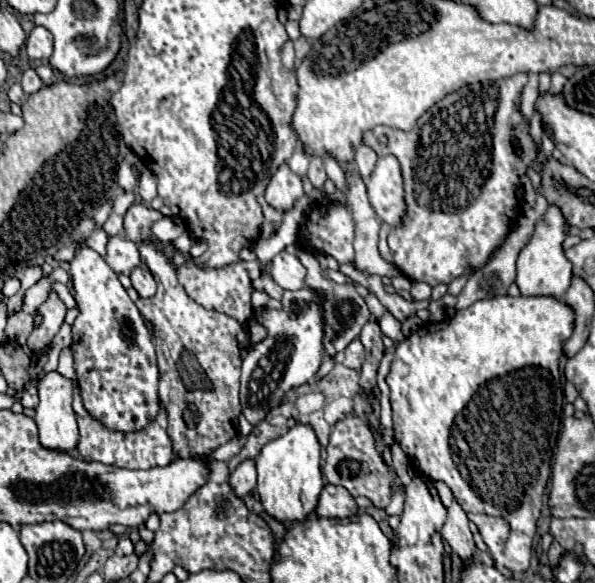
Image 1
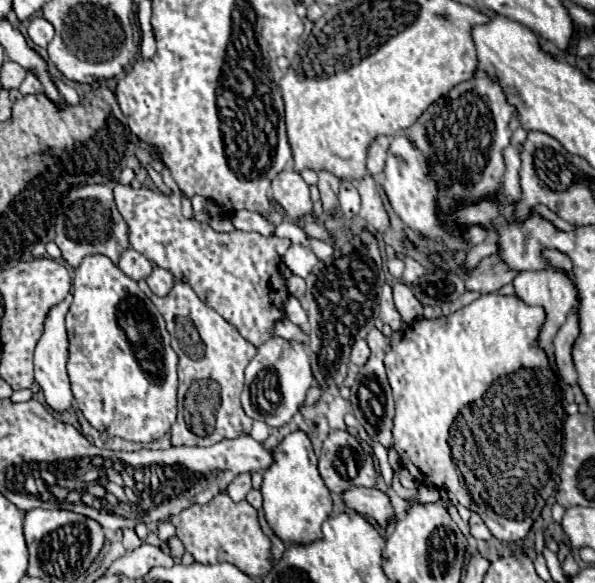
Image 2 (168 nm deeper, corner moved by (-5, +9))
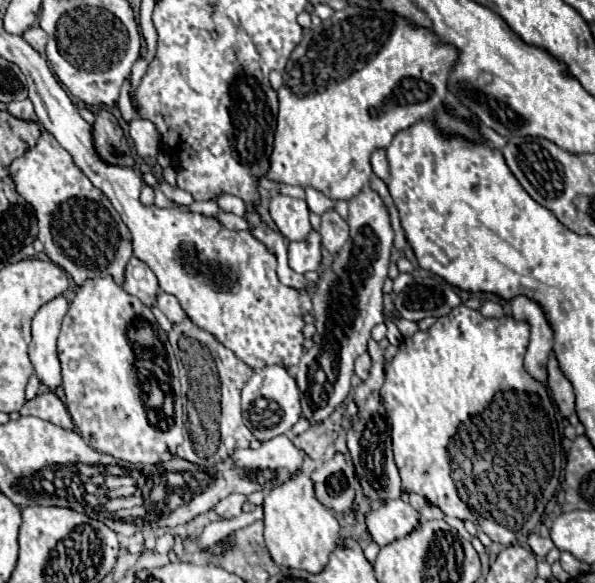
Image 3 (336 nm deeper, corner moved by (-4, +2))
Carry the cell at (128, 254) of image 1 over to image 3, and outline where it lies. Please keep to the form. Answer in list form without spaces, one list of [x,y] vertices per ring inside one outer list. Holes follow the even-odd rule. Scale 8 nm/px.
[[[131,258],[127,268],[125,268],[125,284],[123,288],[137,296],[145,306],[153,306],[155,304],[155,298],[157,298],[157,292],[159,292],[159,284],[157,284],[157,278],[155,274],[151,272],[151,268],[141,262],[139,258]]]

